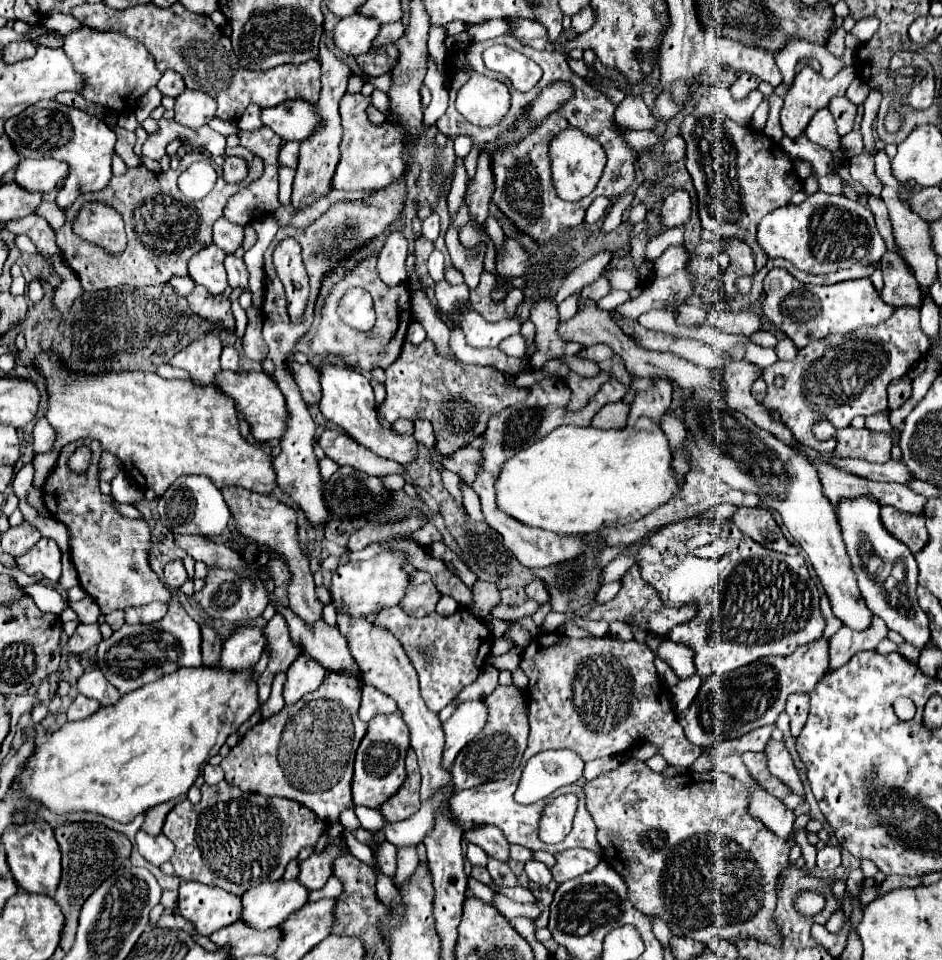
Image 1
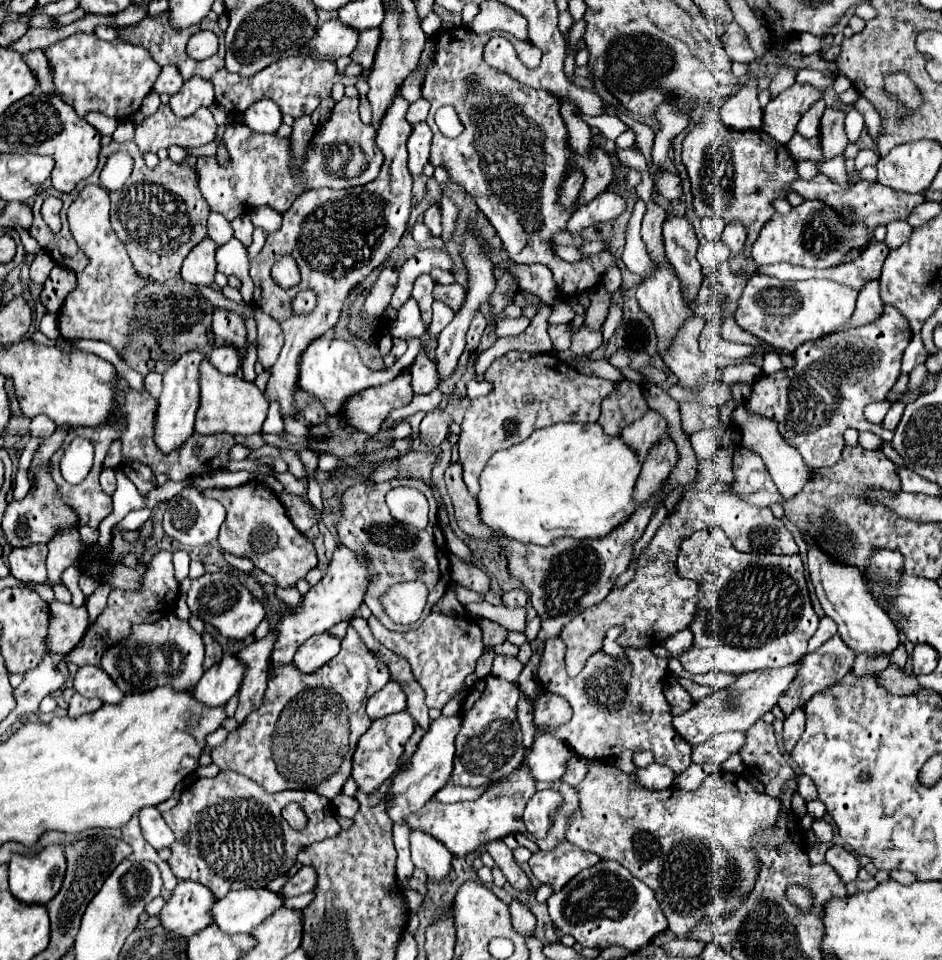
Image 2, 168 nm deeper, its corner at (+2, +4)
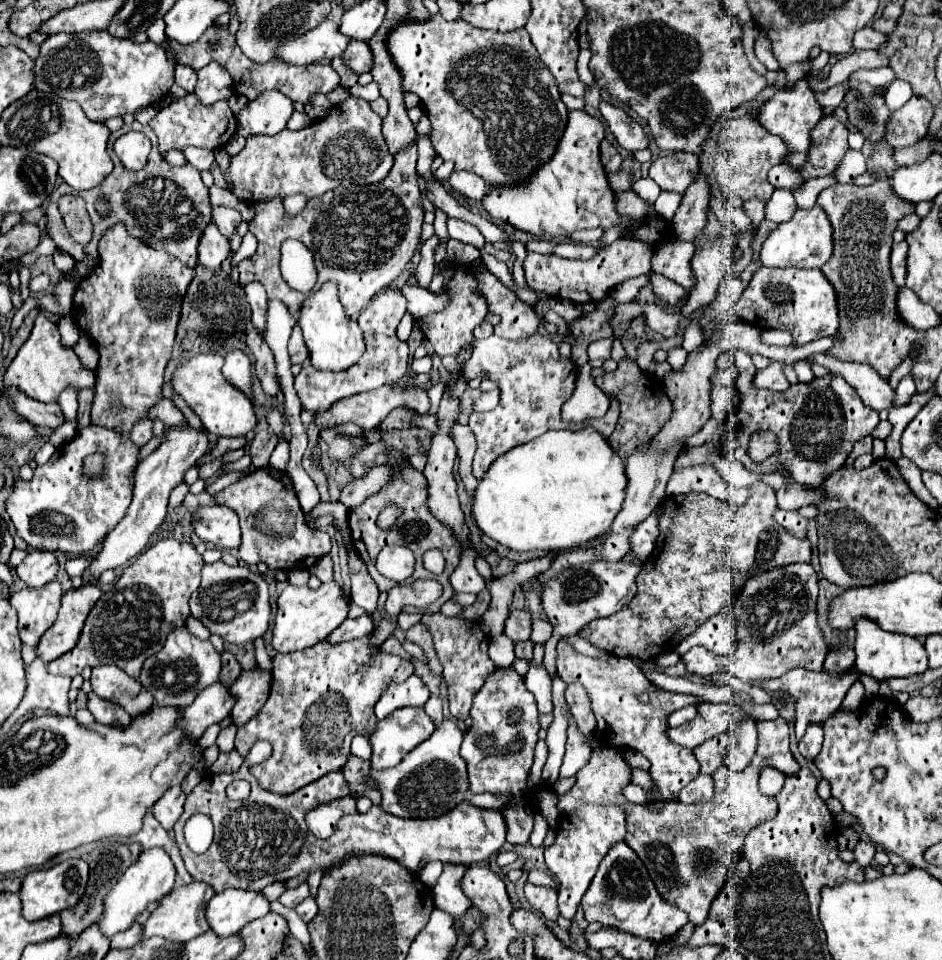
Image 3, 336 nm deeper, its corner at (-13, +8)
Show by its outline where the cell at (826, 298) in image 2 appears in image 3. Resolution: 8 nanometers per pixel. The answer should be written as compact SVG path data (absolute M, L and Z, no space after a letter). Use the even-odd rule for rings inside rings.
M760 266L740 300L734 304L734 310L746 324L760 330L788 330L794 336L796 346L804 346L822 336L832 336L838 328L836 294L820 270L772 270Z

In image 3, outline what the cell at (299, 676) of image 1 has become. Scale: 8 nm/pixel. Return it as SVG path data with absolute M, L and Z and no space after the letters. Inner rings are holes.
M364 614L360 618L346 618L340 628L336 628L328 640L332 642L346 642L346 640L354 640L354 638L362 638L368 636L374 630L374 618L370 614Z

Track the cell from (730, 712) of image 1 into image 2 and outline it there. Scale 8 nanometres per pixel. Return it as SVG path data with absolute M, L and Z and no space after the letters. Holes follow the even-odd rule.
M801 660L783 668L771 668L771 670L755 670L739 674L735 684L729 688L715 690L711 696L705 696L703 700L695 702L687 712L673 718L673 728L679 736L683 736L689 744L697 746L705 742L707 738L719 734L719 732L733 732L733 730L749 730L763 714L771 712L773 706L777 706L779 698L785 694L789 684L795 680L797 672L801 668Z

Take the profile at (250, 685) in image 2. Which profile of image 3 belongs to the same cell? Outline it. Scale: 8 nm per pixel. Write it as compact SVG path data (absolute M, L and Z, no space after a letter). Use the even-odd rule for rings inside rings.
M260 668L240 674L236 684L230 688L230 694L236 696L236 704L230 712L234 726L238 728L244 726L260 712L260 708L268 700L270 682L272 682L272 676Z

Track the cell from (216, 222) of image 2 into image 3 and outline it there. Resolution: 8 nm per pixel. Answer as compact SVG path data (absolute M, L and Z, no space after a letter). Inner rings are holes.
M216 206L216 208L212 208L212 222L218 226L218 230L224 236L232 236L236 232L238 224L242 222L242 218L240 218L240 212L234 208Z

